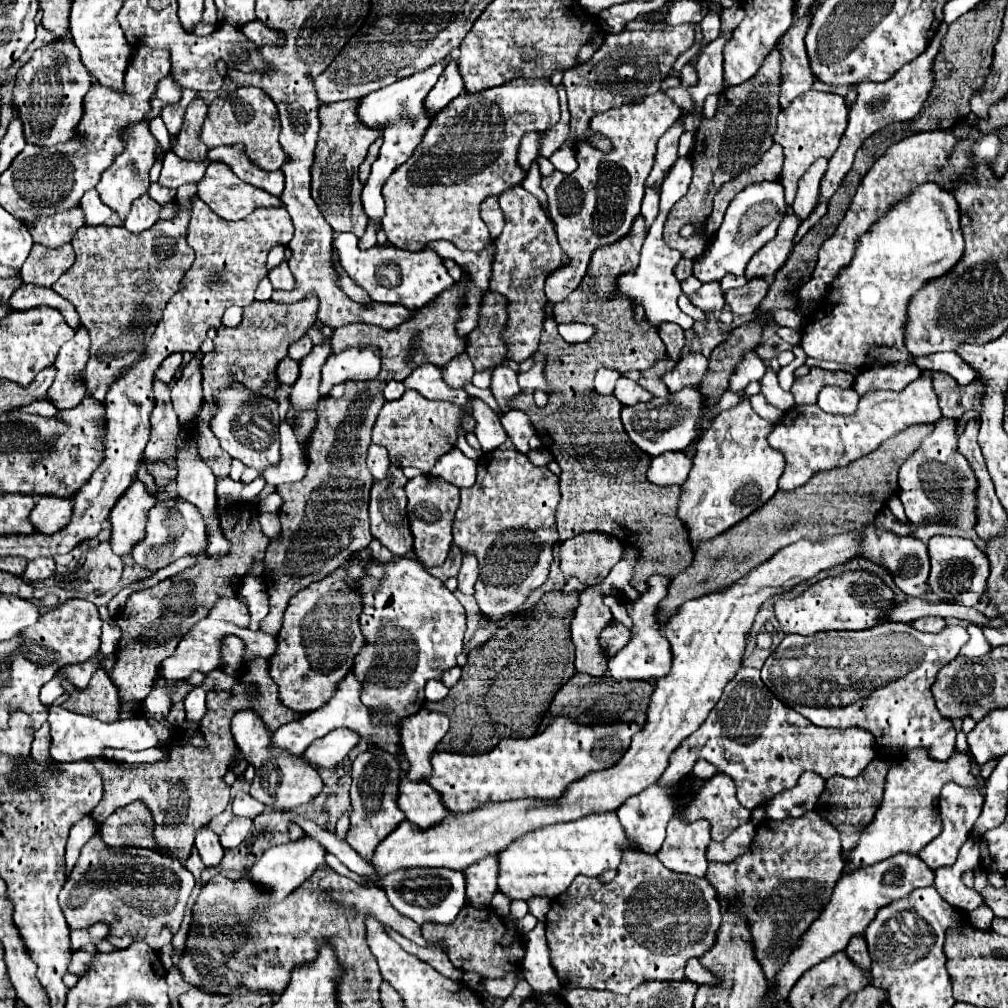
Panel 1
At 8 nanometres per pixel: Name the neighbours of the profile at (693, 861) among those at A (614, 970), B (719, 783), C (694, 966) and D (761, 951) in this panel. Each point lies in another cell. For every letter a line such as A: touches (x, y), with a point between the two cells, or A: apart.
A: touches (675, 871)
B: touches (710, 826)
C: apart
D: touches (706, 869)

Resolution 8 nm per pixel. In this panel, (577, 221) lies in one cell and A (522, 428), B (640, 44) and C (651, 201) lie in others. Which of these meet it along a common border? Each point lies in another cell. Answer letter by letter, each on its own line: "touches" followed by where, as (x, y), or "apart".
A: apart
B: touches (599, 132)
C: touches (641, 200)

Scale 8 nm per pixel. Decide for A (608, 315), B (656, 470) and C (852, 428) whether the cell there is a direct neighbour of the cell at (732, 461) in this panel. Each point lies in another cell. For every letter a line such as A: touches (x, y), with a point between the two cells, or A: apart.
A: touches (680, 519)
B: touches (689, 470)
C: touches (777, 451)

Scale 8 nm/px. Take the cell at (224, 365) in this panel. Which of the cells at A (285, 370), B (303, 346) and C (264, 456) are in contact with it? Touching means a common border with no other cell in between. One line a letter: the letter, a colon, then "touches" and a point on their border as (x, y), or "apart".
A: touches (276, 367)
B: touches (293, 341)
C: touches (213, 412)

